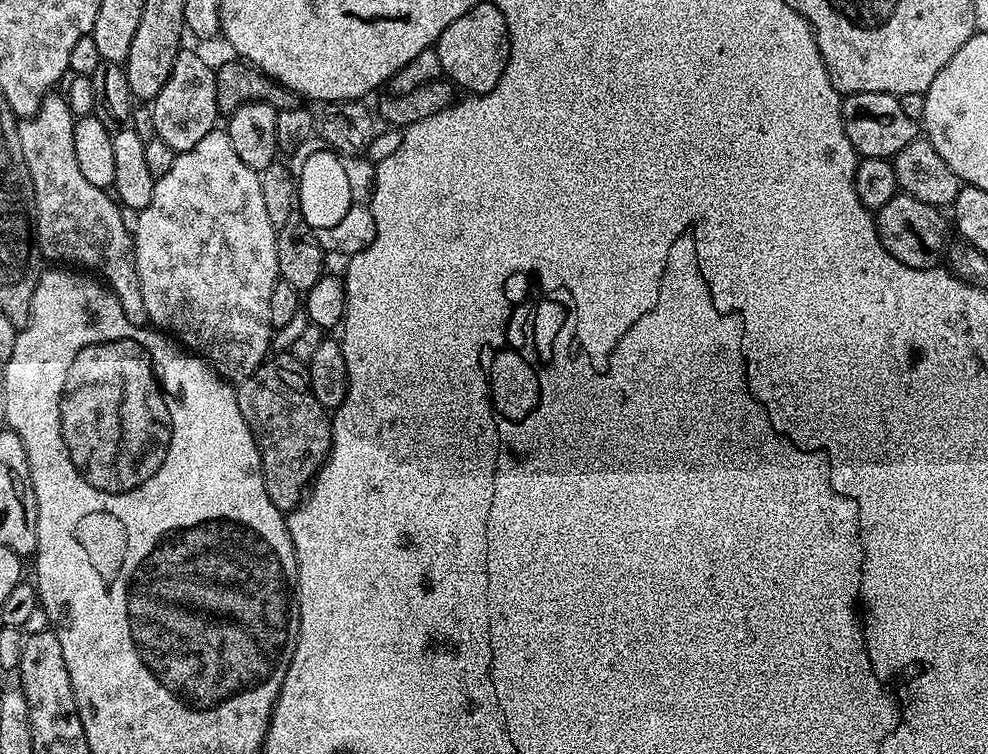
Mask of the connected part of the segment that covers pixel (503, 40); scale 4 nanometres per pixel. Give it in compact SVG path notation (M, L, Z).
M482 2L474 6L474 10L466 10L462 18L450 22L446 30L435 42L438 62L442 62L442 73L457 89L465 88L468 94L483 94L498 86L498 78L502 78L502 70L506 70L506 62L510 54L510 38L506 18L502 18L502 10L490 2Z

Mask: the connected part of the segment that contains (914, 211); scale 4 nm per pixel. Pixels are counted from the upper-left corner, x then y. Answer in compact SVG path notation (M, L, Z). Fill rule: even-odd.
M898 194L886 202L886 206L875 209L874 219L878 238L886 250L898 262L911 268L935 268L945 259L950 247L948 240L948 220L945 213L933 204L918 202L918 198Z

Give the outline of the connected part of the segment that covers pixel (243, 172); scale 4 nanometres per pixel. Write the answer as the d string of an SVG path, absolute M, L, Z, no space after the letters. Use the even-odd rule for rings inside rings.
M214 130L198 142L198 146L177 155L174 166L166 170L166 174L156 177L154 198L150 198L150 206L140 211L138 230L134 235L136 246L136 269L138 282L142 286L142 302L144 315L157 329L163 330L169 337L175 338L185 349L191 350L195 355L203 358L210 365L213 372L224 377L229 382L239 382L250 378L254 370L258 370L264 363L272 348L273 326L270 322L270 293L274 290L277 280L280 279L278 254L276 253L277 228L266 215L266 205L262 198L260 174L255 172L242 158L238 158L234 146L230 146L227 131Z

